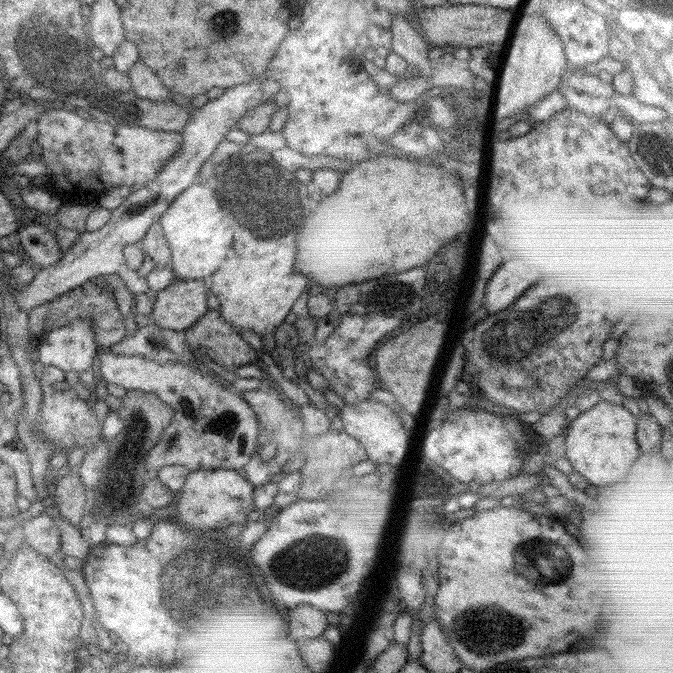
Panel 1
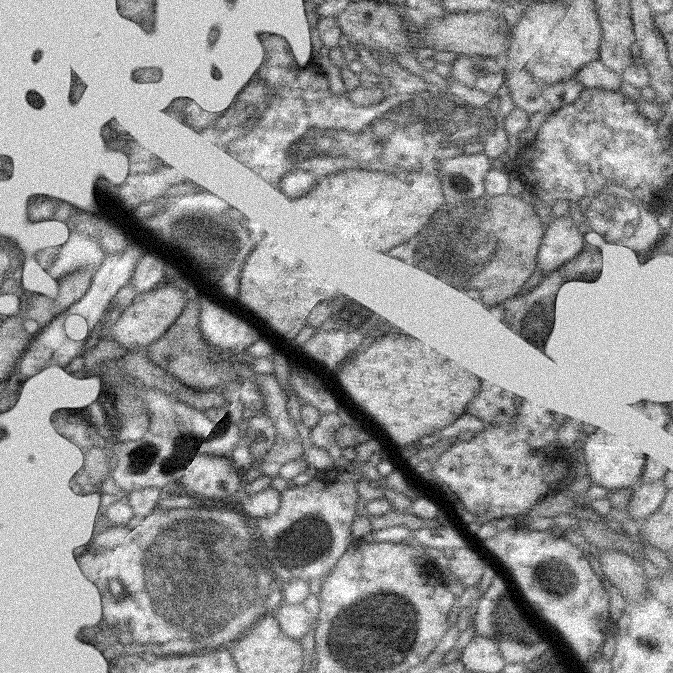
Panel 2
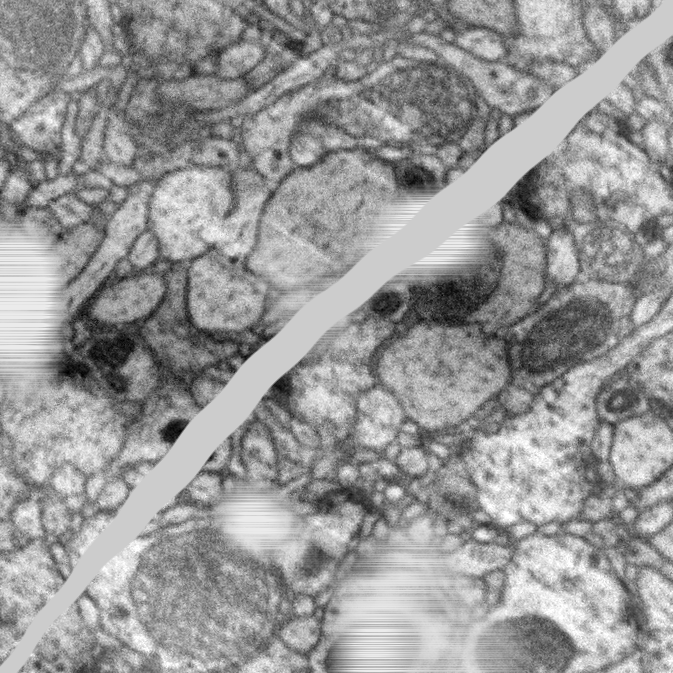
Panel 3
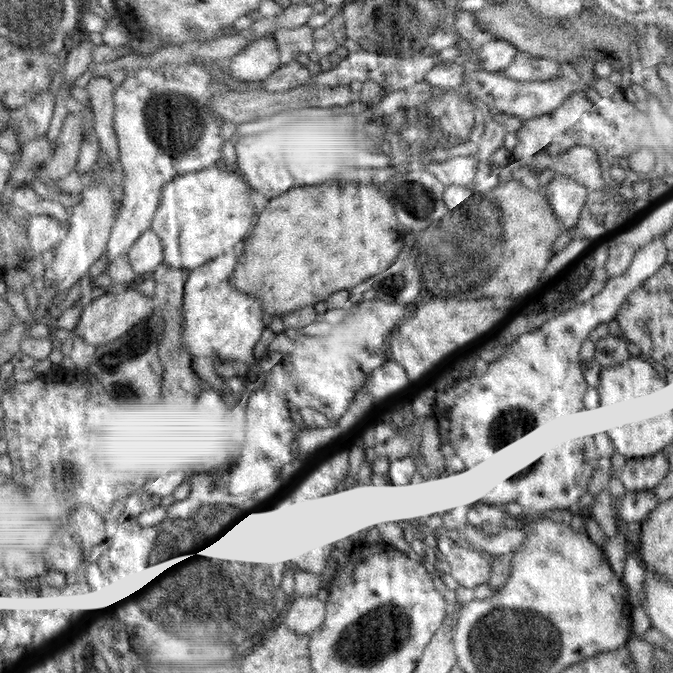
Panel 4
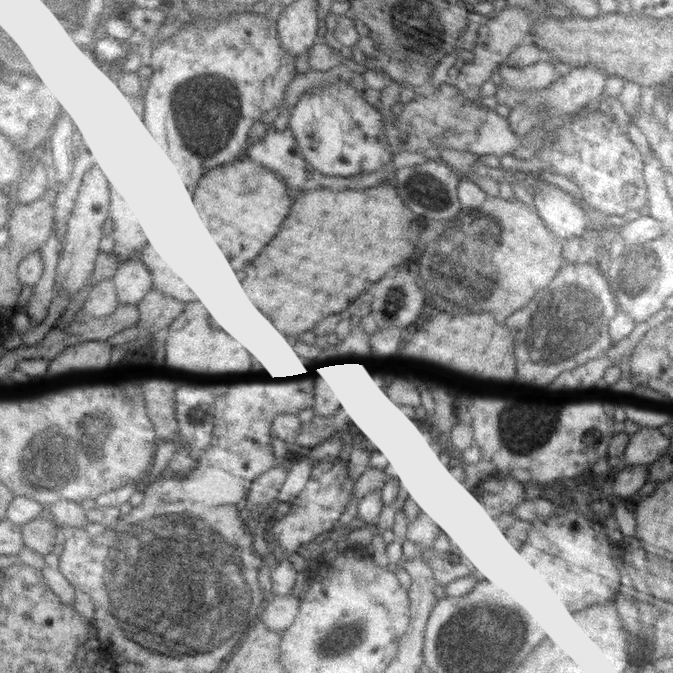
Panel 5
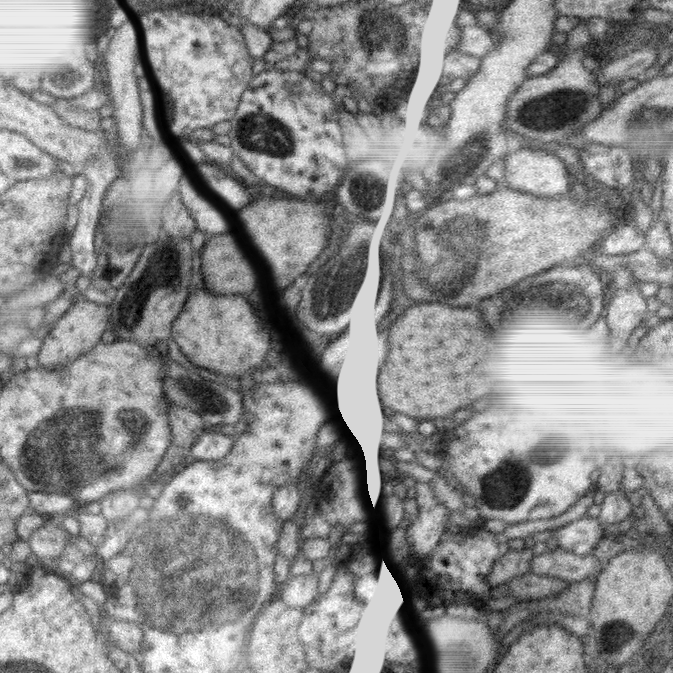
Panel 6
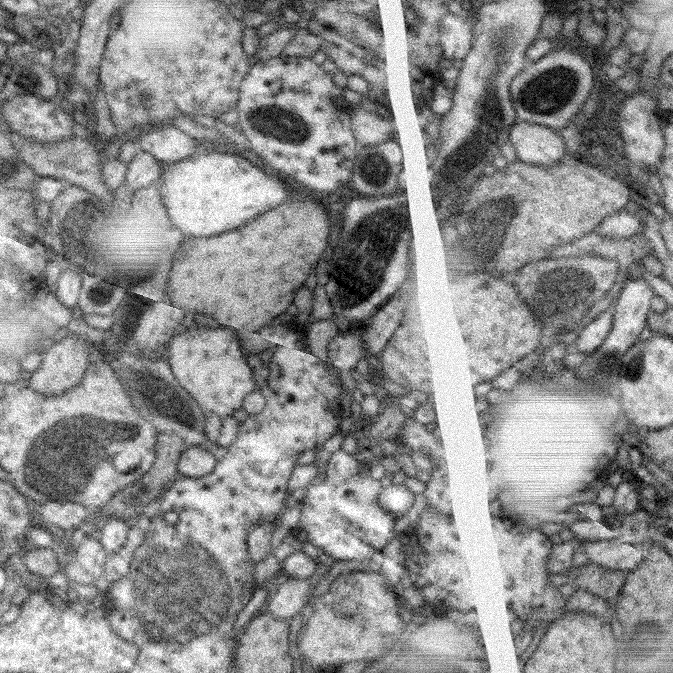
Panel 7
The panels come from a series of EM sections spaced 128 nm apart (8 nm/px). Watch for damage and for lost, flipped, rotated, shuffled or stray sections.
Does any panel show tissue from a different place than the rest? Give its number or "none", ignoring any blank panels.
none

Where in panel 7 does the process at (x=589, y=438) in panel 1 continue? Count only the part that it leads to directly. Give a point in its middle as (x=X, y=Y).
(x=658, y=390)

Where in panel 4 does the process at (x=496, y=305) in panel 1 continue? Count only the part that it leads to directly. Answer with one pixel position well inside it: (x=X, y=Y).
(x=565, y=198)

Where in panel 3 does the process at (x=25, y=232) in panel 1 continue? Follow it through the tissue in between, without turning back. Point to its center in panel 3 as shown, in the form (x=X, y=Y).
(x=41, y=231)

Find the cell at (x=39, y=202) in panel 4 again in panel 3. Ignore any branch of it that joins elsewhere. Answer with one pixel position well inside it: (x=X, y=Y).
(x=71, y=213)

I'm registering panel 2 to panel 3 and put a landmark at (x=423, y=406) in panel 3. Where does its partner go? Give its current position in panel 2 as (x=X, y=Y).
(x=389, y=419)

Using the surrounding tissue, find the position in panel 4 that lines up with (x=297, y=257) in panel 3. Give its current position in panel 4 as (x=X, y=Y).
(x=298, y=272)

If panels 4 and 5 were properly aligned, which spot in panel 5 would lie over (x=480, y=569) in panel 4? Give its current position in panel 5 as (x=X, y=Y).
(x=455, y=567)

